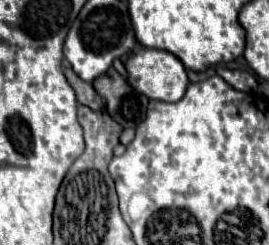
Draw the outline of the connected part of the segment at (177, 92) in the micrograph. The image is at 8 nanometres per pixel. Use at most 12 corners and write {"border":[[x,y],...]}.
{"border":[[140,47],[126,69],[148,99],[180,101],[190,83],[182,61]]}

